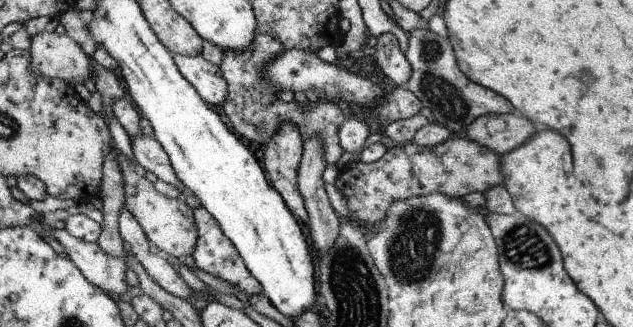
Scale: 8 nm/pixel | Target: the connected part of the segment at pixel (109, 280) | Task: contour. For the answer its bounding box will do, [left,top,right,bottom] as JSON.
[50,229,133,295]

